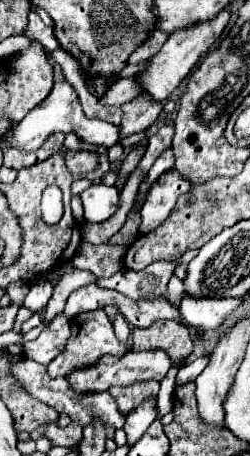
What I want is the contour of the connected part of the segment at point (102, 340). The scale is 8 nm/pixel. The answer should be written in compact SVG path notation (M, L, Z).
M104 310L84 312L84 314L76 316L70 326L72 326L72 334L70 334L70 338L68 338L66 350L64 350L62 354L58 354L58 356L48 364L48 374L50 374L52 378L66 376L68 372L72 372L72 368L84 368L84 366L88 366L88 364L94 364L94 362L96 362L100 356L104 356L104 354L122 356L122 354L128 352L128 346L116 340L112 322L108 320L108 316L106 316Z

